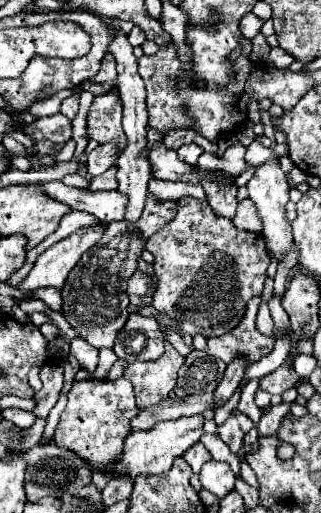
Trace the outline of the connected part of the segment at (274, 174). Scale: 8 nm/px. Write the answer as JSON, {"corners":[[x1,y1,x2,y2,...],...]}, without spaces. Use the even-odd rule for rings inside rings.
{"corners":[[271,158,269,162,257,166,253,178,247,182,247,190,249,190,249,198,255,202,257,212,263,220,263,238,267,240,275,258,281,258,287,250,293,248,293,236,291,236,289,222,285,218,285,204,289,202,289,184,287,184,287,178,279,166,279,160]]}

